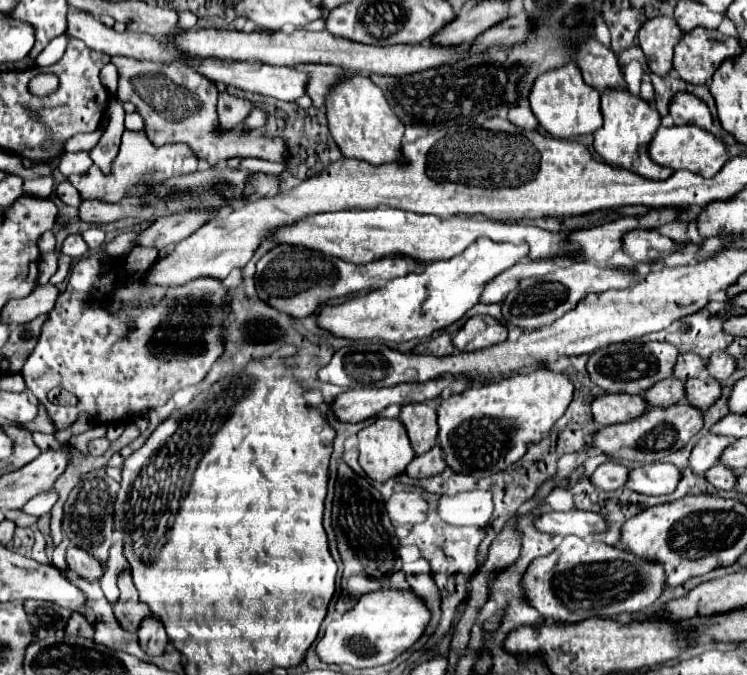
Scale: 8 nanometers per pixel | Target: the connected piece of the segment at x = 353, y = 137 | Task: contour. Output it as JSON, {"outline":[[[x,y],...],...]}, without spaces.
{"outline":[[[355,72],[339,82],[327,96],[329,130],[345,158],[357,158],[379,166],[383,162],[399,162],[399,146],[403,146],[405,126],[389,108],[383,92],[367,76]]]}

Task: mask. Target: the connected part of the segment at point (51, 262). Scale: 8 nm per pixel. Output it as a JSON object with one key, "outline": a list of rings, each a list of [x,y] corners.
{"outline":[[[53,250],[49,254],[45,254],[45,258],[41,258],[39,262],[39,282],[47,284],[49,278],[57,272],[57,262],[59,262],[59,252]]]}

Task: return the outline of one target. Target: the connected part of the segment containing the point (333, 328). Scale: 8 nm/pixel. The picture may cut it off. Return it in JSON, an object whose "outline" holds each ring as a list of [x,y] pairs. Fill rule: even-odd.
{"outline":[[[479,238],[463,254],[457,254],[447,260],[431,262],[421,274],[407,274],[403,278],[393,278],[387,284],[383,284],[371,292],[351,296],[349,300],[341,302],[341,304],[321,306],[321,310],[317,314],[317,326],[321,330],[327,330],[329,334],[333,334],[335,338],[345,338],[345,340],[381,340],[381,342],[397,342],[397,344],[407,342],[411,338],[423,340],[423,338],[429,338],[433,332],[439,332],[443,328],[451,326],[469,308],[479,304],[485,284],[491,282],[491,278],[499,276],[503,270],[521,262],[523,258],[527,258],[527,246],[523,246],[523,244],[517,246],[517,244],[509,244],[509,242],[493,242],[489,238]]]}

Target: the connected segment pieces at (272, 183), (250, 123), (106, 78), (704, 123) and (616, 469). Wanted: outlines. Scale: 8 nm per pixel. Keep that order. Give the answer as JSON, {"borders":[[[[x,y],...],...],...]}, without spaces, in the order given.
{"borders":[[[[253,174],[247,186],[247,194],[255,192],[255,194],[265,194],[265,196],[273,196],[277,194],[277,188],[281,184],[281,176],[267,176],[267,174]]],[[[263,108],[253,110],[247,118],[245,118],[245,126],[251,130],[263,130],[263,126],[267,126],[267,114]]],[[[109,62],[109,64],[101,70],[101,82],[103,82],[103,86],[105,86],[111,94],[115,94],[117,84],[119,84],[117,80],[119,80],[119,72],[115,70],[115,64]]],[[[677,94],[669,106],[671,116],[675,120],[675,126],[699,126],[703,130],[711,130],[713,118],[709,108],[695,98],[693,94]]],[[[607,462],[607,464],[601,464],[593,472],[593,476],[589,476],[589,480],[603,490],[617,490],[617,488],[625,486],[627,474],[629,474],[627,466],[617,464],[617,462]]]]}

